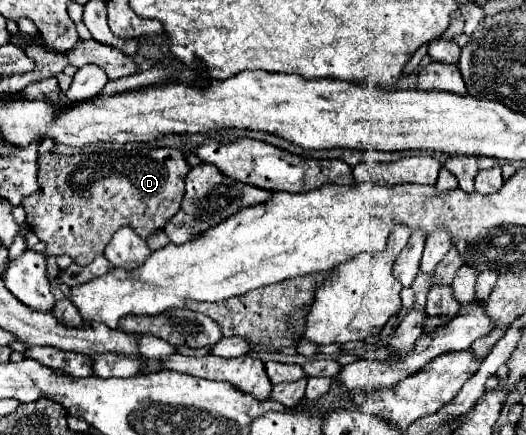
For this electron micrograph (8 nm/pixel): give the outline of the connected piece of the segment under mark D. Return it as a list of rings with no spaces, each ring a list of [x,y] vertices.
[[[148,148],[148,150],[144,150],[142,154],[136,154],[136,152],[112,152],[112,154],[102,154],[102,156],[100,156],[100,154],[90,154],[90,156],[86,156],[86,154],[82,154],[82,156],[60,156],[60,154],[46,152],[46,154],[42,154],[42,156],[38,158],[38,184],[40,184],[40,190],[34,192],[32,196],[24,198],[24,202],[22,202],[22,206],[24,206],[24,210],[26,210],[26,224],[28,224],[30,230],[46,244],[46,250],[42,252],[46,258],[56,256],[56,254],[68,254],[78,266],[86,266],[86,264],[90,264],[96,256],[104,254],[104,248],[106,248],[106,244],[110,242],[112,234],[114,234],[118,228],[122,228],[122,226],[130,226],[130,228],[132,228],[138,236],[142,236],[144,240],[146,240],[148,236],[152,236],[154,232],[162,230],[162,228],[166,226],[166,222],[180,210],[180,202],[182,202],[182,196],[184,196],[184,178],[186,178],[188,172],[190,172],[190,166],[188,166],[188,162],[186,162],[186,156],[184,156],[184,152],[180,152],[180,150],[176,150],[176,148]]]

